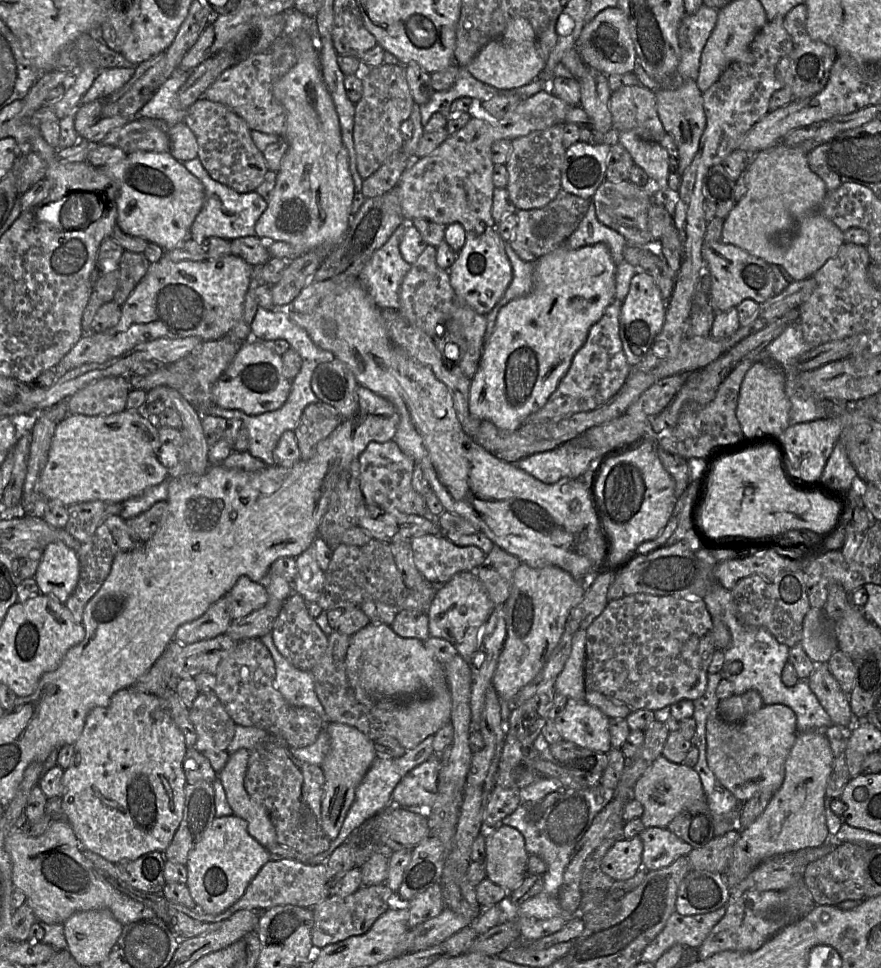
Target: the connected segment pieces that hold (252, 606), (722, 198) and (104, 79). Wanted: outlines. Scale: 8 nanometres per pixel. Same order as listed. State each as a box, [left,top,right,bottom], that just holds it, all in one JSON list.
[[224,575,269,621],[702,165,735,219],[81,68,135,104]]

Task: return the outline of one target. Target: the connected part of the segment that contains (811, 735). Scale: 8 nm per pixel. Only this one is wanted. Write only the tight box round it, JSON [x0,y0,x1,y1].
[722,730,833,888]

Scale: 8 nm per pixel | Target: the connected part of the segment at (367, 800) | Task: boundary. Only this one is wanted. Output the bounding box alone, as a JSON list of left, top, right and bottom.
[302,735,436,865]

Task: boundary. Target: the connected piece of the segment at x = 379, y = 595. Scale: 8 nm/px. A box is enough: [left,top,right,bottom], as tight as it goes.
[317,538,407,611]

